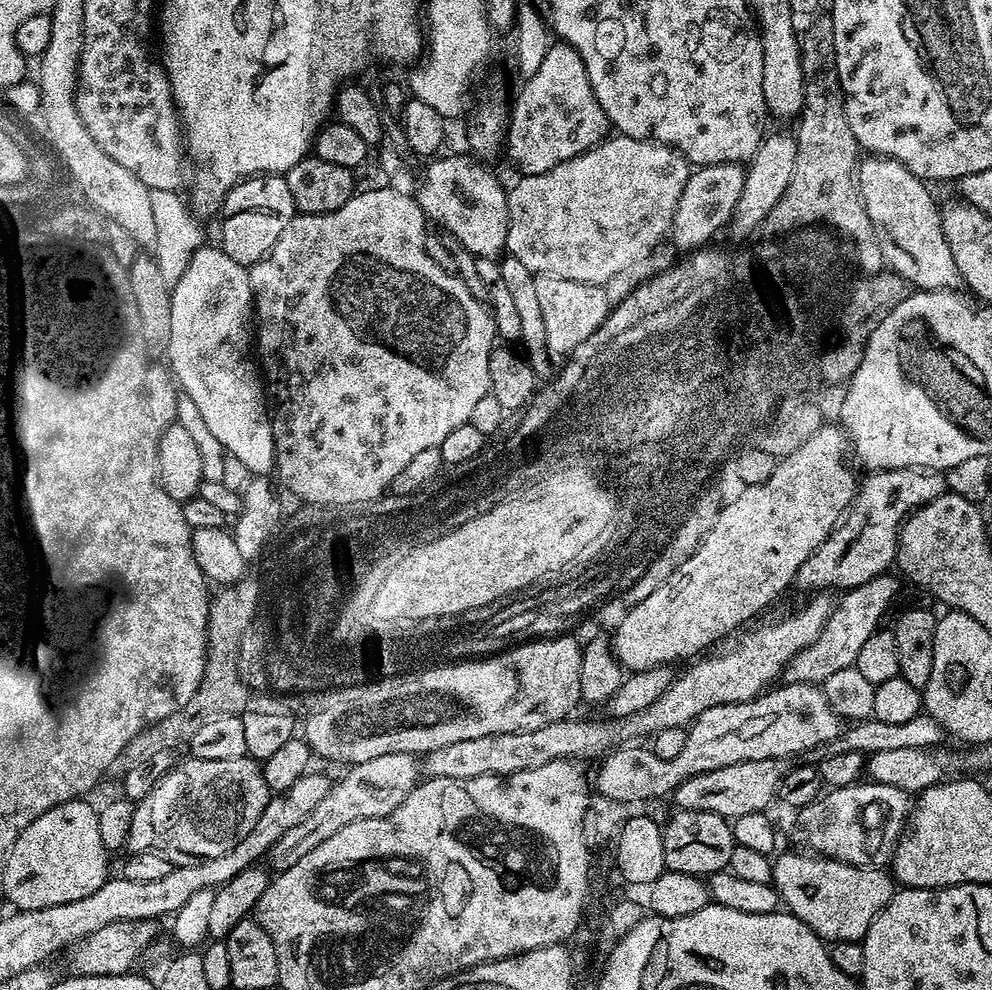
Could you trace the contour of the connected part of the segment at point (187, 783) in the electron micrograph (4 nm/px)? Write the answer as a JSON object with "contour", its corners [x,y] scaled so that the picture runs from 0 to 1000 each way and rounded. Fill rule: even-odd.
{"contour":[[[249,763],[234,768],[188,768],[171,777],[165,787],[158,788],[152,800],[134,815],[127,854],[130,862],[156,859],[174,866],[181,865],[177,867],[220,867],[220,863],[228,863],[232,855],[240,855],[240,851],[252,842],[256,830],[260,830],[272,807],[272,797],[266,789],[265,775],[259,769]]]}

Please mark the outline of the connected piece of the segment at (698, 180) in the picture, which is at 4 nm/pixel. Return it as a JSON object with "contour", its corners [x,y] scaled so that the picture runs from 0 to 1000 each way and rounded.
{"contour":[[[711,166],[703,169],[695,177],[688,192],[688,200],[677,221],[675,242],[683,249],[692,251],[690,253],[705,252],[717,243],[714,241],[725,230],[733,231],[740,216],[740,208],[748,198],[751,173],[750,166]]]}

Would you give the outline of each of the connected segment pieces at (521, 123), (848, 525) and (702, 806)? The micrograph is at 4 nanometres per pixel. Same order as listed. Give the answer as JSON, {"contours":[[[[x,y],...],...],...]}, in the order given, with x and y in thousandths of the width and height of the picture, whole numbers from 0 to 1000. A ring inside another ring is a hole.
{"contours":[[[[557,43],[550,51],[550,59],[546,59],[546,67],[542,67],[537,77],[531,78],[527,83],[529,85],[521,95],[520,102],[515,102],[510,130],[510,158],[512,154],[524,178],[550,176],[550,172],[558,172],[558,168],[563,168],[568,162],[585,158],[614,136],[611,111],[603,107],[595,79],[591,75],[591,67],[578,44]]],[[[897,473],[892,477],[881,477],[876,476],[875,482],[866,486],[863,494],[863,502],[859,505],[859,510],[855,512],[855,516],[851,518],[847,523],[846,529],[840,534],[839,538],[833,543],[833,547],[829,547],[829,552],[825,552],[825,556],[821,556],[821,560],[817,560],[817,564],[813,564],[813,568],[808,568],[808,572],[804,576],[800,590],[801,593],[806,593],[810,600],[827,600],[832,596],[839,596],[835,594],[847,594],[846,596],[854,596],[861,592],[869,592],[869,588],[877,588],[877,584],[882,582],[890,582],[900,573],[903,565],[903,544],[907,541],[907,530],[911,528],[913,522],[920,515],[927,513],[933,507],[938,507],[942,503],[951,501],[954,496],[954,485],[947,476],[944,475],[932,475],[929,473]]],[[[768,766],[756,770],[740,770],[740,774],[728,774],[728,778],[716,778],[712,782],[700,782],[700,786],[692,786],[688,794],[683,794],[679,801],[680,815],[692,818],[712,818],[730,825],[737,830],[748,826],[748,822],[760,822],[770,820],[778,812],[778,807],[783,807],[786,799],[788,786],[793,782],[796,775],[793,767],[781,768],[780,766]]]]}

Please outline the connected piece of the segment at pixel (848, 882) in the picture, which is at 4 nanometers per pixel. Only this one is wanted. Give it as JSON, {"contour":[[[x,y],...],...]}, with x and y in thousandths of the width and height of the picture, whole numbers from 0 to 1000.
{"contour":[[[788,861],[778,874],[778,893],[789,916],[832,952],[870,951],[873,939],[877,939],[877,931],[881,931],[893,911],[897,911],[900,886],[887,875],[870,877],[848,869],[836,869],[833,865]]]}

